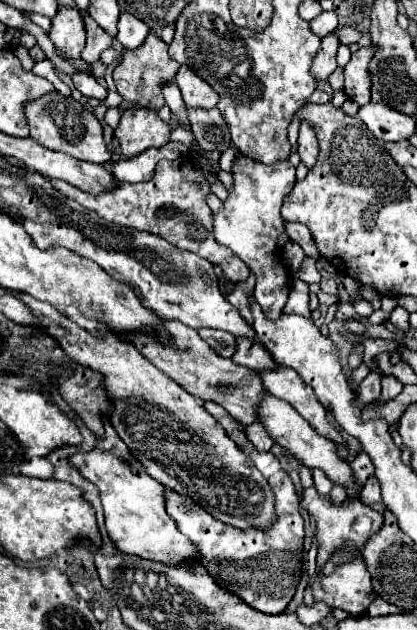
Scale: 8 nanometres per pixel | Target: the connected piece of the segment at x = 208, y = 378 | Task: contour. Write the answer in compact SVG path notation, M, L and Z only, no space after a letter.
M168 319L162 321L162 325L166 325L166 329L170 329L170 337L174 337L174 345L178 345L178 349L166 349L166 345L158 345L158 341L154 341L154 337L150 337L150 341L146 341L146 337L142 337L142 341L138 341L136 349L150 363L154 363L162 373L166 373L170 379L174 379L178 385L182 385L186 391L190 391L194 397L198 397L202 401L216 401L236 421L240 421L244 425L252 425L256 421L256 417L254 417L256 405L262 399L262 393L266 393L258 373L254 373L252 369L246 369L242 365L236 365L230 359L224 359L218 353L214 353L210 349L210 345L204 339L200 339L196 329L188 329L180 321L168 321Z

